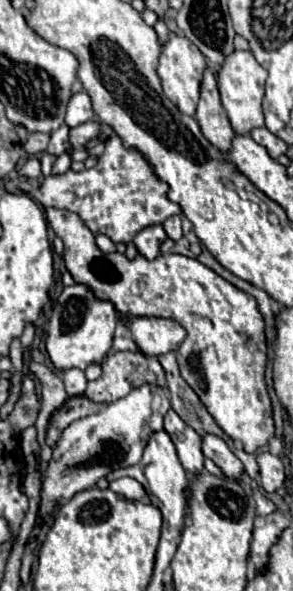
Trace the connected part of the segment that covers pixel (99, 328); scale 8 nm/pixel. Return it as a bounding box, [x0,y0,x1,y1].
[47,285,117,371]

